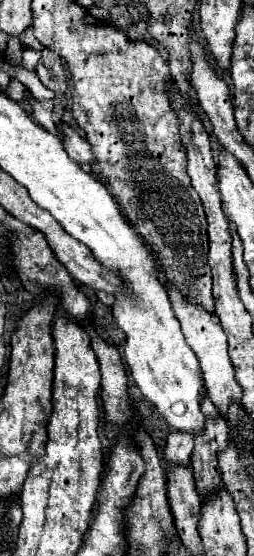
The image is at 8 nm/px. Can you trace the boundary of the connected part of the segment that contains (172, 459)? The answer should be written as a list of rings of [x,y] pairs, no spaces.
[[[170,432],[166,438],[166,448],[164,448],[164,458],[170,464],[188,464],[190,454],[192,454],[192,438],[186,432]]]

